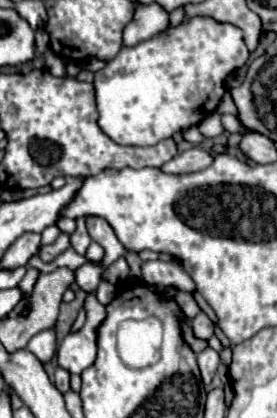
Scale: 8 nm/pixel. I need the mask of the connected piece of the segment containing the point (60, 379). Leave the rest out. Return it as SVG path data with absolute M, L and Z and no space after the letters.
M58 368L58 370L56 370L56 380L54 380L54 384L56 384L56 388L58 388L62 394L66 394L66 392L70 390L70 374L68 374L66 370Z

